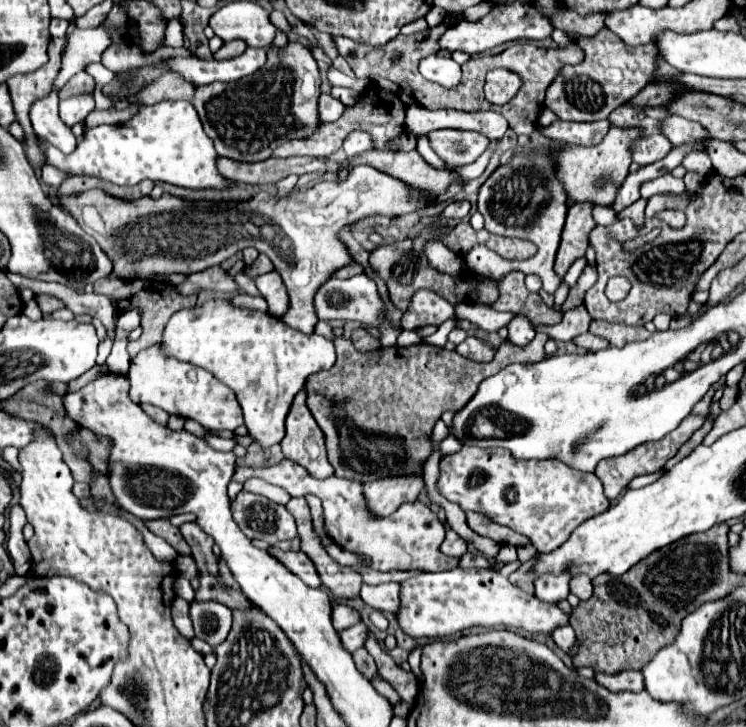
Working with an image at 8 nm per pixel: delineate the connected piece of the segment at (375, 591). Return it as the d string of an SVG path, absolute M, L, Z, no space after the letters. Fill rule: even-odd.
M382 583L382 585L362 585L360 597L366 605L376 611L398 611L398 583Z

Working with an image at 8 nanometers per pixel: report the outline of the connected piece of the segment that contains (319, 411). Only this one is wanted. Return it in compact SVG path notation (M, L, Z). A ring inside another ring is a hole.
M536 333L532 343L526 347L518 347L512 341L504 341L494 359L490 363L478 363L472 359L466 359L458 355L456 351L432 347L426 343L418 343L414 347L402 349L376 349L370 353L360 353L354 349L352 341L346 337L336 337L336 363L328 371L314 373L312 377L306 379L306 391L308 391L308 409L312 411L316 423L320 425L324 439L326 439L326 451L328 451L328 461L336 469L336 477L344 479L356 479L356 481L374 481L380 477L396 477L396 475L406 475L406 473L416 473L420 471L420 463L428 459L432 453L432 443L428 435L432 433L436 421L444 411L458 413L464 409L464 405L476 395L478 385L496 375L500 369L512 363L538 363L546 357L544 353L544 343L548 341L546 333ZM414 417L418 419L418 433L412 431Z

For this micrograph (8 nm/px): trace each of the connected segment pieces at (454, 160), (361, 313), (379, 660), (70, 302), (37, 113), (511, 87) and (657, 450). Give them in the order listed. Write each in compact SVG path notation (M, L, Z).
M438 129L428 133L430 147L448 167L464 167L474 163L486 149L488 137L476 131Z
M360 273L350 279L336 279L334 277L334 279L326 281L326 285L322 285L322 289L318 289L314 303L316 303L318 317L324 321L336 321L336 319L338 321L358 321L368 329L376 329L382 347L394 347L398 335L402 333L402 329L392 325L390 319L386 317L386 307L384 307L384 301L376 289L376 283L366 273Z
M368 631L368 639L366 639L364 647L374 657L380 677L384 677L400 693L402 701L414 705L416 695L418 695L418 681L416 681L416 677L412 673L406 673L400 665L394 663L394 659L378 645L378 641L376 641L372 631Z
M8 271L7 277L18 289L32 289L36 295L38 293L46 293L46 295L54 295L58 299L62 299L66 303L66 307L74 313L74 315L82 315L88 313L94 319L100 319L102 325L108 329L108 335L114 339L114 305L112 299L106 295L96 295L96 293L78 293L66 285L54 285L54 283L42 283L42 281L30 281L26 277L18 277L14 273Z
M52 91L48 97L34 101L30 107L30 121L32 129L50 141L54 147L58 147L64 155L72 153L78 145L76 137L72 135L70 127L62 125L62 119L58 117L58 95Z
M492 69L486 75L483 88L485 98L492 104L505 105L514 97L514 93L518 93L518 85L518 77L514 77L514 73L508 69Z
M690 415L686 417L686 421L682 421L678 425L678 429L674 429L674 433L668 433L662 441L654 441L654 445L638 445L638 449L632 449L630 453L622 455L622 457L612 457L612 459L606 459L606 461L600 461L598 463L598 469L596 469L596 475L598 479L602 481L604 485L604 493L610 501L616 501L618 495L624 491L624 487L638 475L648 475L648 473L654 473L658 469L664 467L664 463L676 455L676 451L680 449L682 443L686 443L692 433L696 429L700 429L700 425L704 423L704 417L696 417L696 415Z

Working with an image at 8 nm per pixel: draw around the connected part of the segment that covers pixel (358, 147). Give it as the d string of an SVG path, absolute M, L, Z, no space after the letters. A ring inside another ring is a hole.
M354 130L348 135L346 143L344 143L344 151L348 159L356 157L358 153L367 151L372 147L372 140L368 137L368 133L363 130Z

